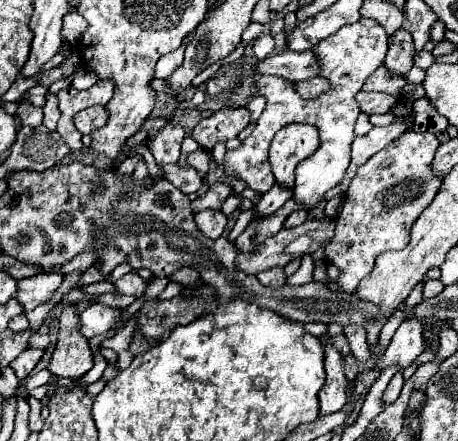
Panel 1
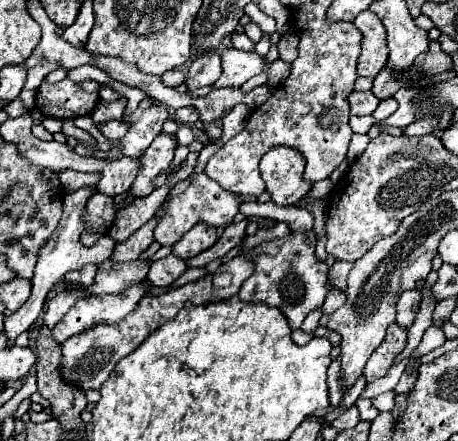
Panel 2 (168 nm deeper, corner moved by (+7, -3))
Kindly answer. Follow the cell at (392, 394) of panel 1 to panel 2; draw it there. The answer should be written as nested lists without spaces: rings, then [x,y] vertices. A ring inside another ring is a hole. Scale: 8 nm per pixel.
[[[359,398],[357,402],[357,408],[359,408],[359,414],[361,414],[361,420],[373,420],[377,414],[379,414],[379,410],[371,404],[371,400],[369,398]]]

